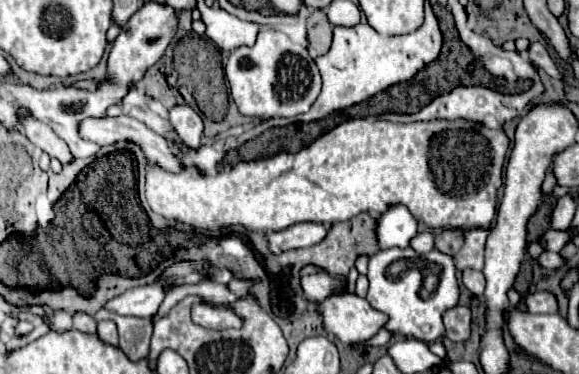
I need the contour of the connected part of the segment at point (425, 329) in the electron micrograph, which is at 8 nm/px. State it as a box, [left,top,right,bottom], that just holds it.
[367,247,459,343]

